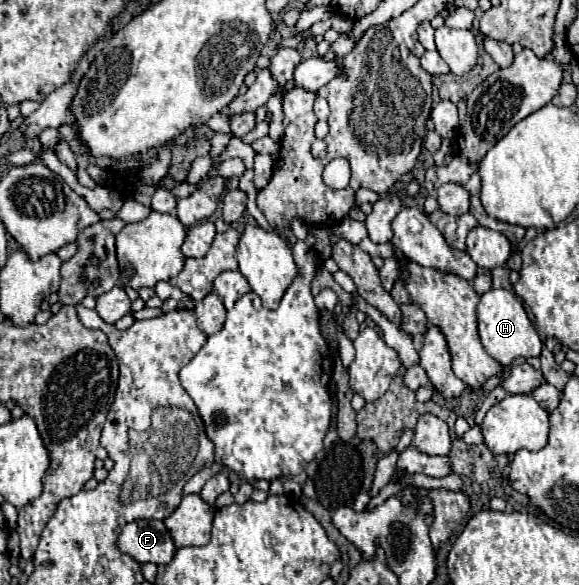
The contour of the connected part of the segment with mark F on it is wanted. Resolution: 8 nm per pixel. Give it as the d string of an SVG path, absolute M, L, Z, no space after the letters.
M133 520L125 524L117 538L117 548L139 564L167 564L175 554L169 530L161 520Z

